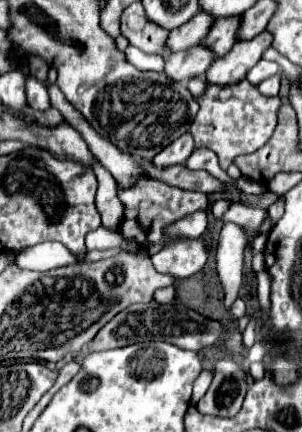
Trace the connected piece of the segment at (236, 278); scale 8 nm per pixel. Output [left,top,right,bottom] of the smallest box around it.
[217,223,249,311]

